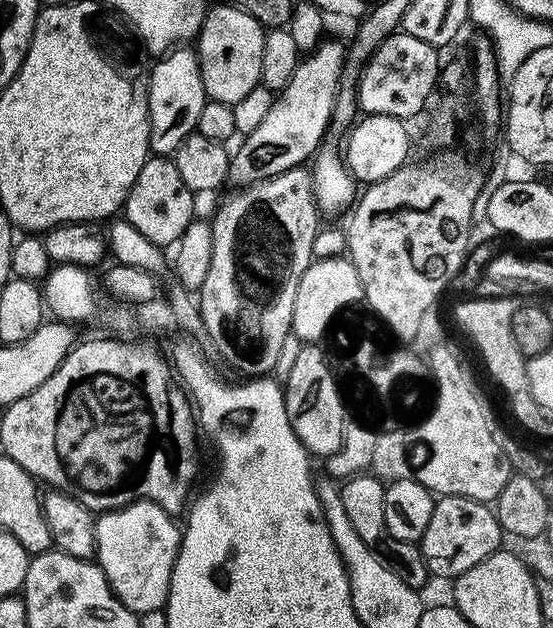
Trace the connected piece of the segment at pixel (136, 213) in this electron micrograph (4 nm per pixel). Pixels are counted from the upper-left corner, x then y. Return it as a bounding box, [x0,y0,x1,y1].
[124,157,195,249]

